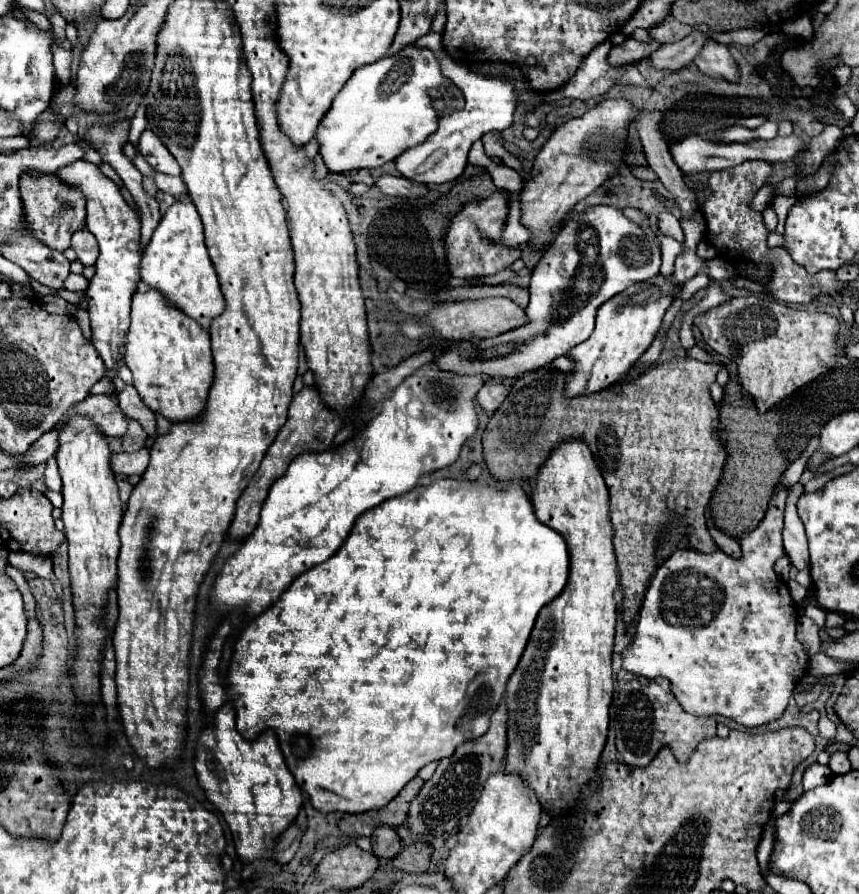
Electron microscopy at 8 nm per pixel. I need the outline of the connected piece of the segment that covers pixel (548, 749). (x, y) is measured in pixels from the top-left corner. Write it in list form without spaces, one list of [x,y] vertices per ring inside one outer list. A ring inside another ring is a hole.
[[[582,441],[562,443],[546,463],[542,465],[536,487],[532,491],[532,505],[536,517],[558,531],[570,553],[570,575],[564,591],[550,601],[538,613],[530,641],[522,659],[508,679],[506,705],[508,705],[508,745],[504,771],[520,775],[528,787],[536,791],[536,797],[544,811],[560,815],[578,803],[580,787],[594,779],[602,749],[608,737],[610,703],[614,693],[612,679],[612,647],[616,625],[616,555],[614,555],[614,527],[610,521],[610,499],[604,479],[590,455],[590,449]]]

